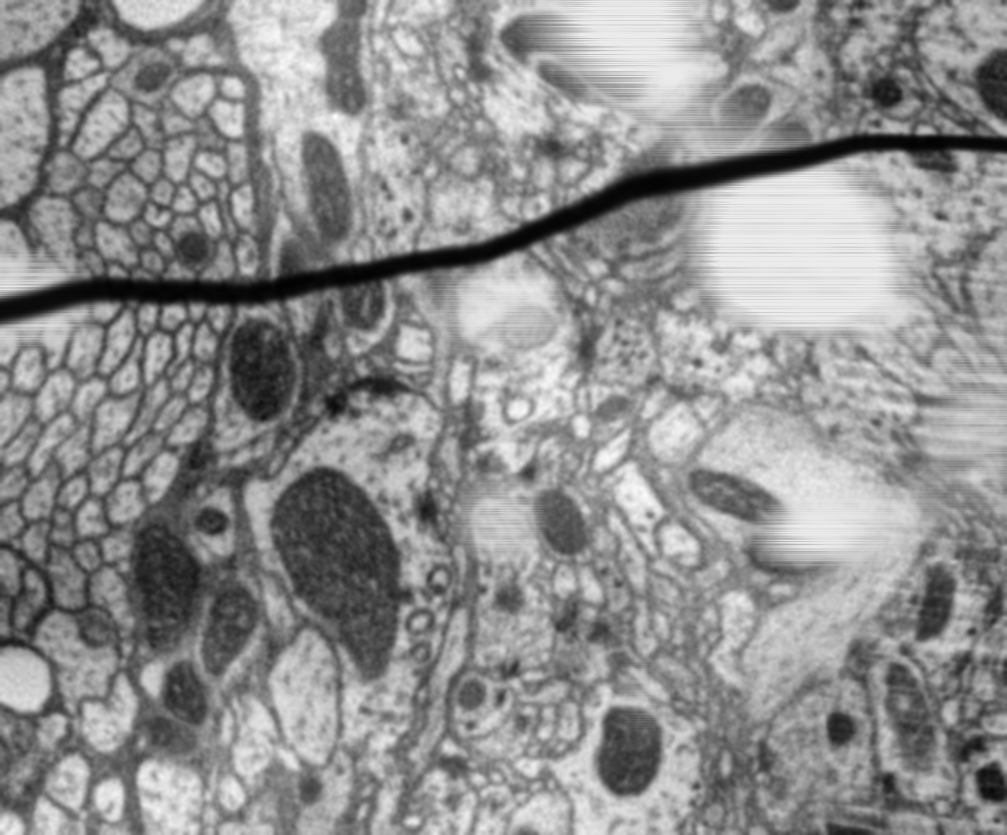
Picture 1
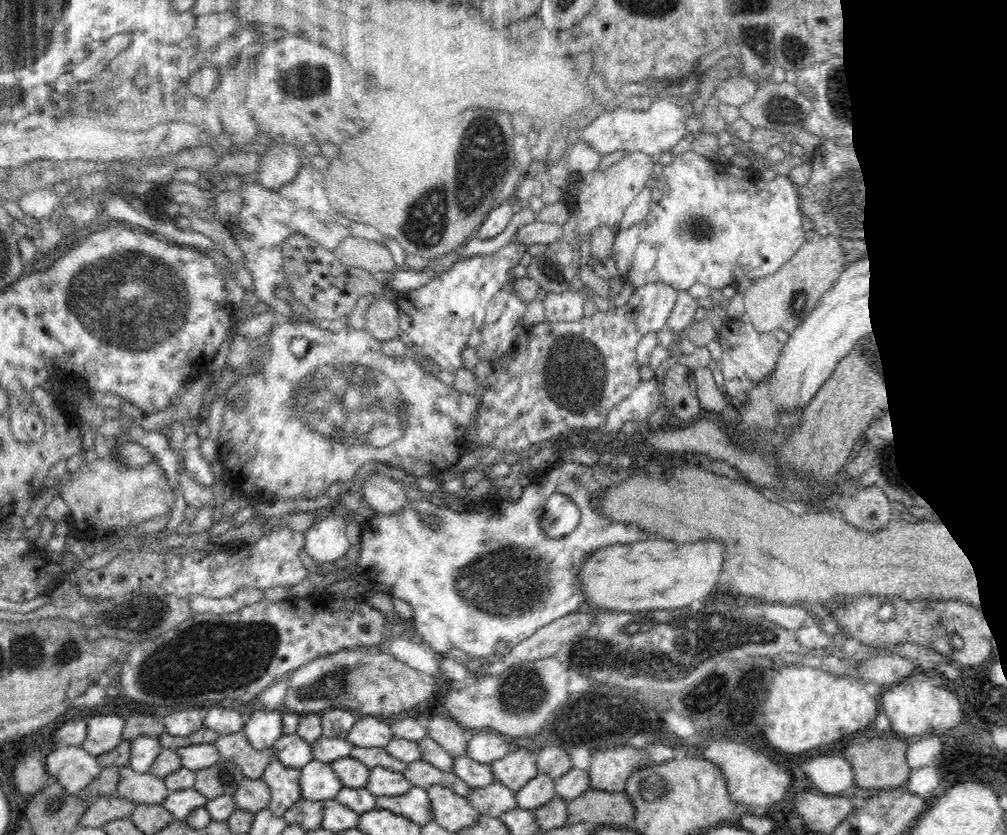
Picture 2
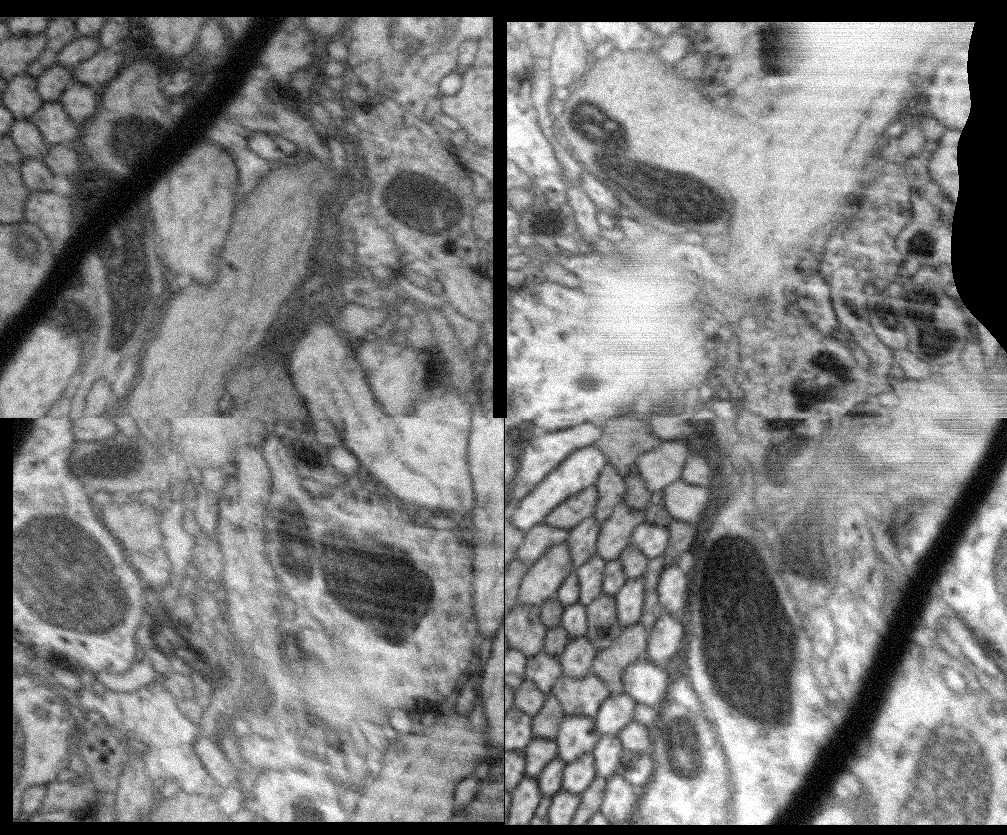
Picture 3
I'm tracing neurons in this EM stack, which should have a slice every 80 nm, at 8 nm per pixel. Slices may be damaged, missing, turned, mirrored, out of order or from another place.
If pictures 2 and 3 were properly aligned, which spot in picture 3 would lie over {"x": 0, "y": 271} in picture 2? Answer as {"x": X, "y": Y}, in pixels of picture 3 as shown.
{"x": 99, "y": 463}

